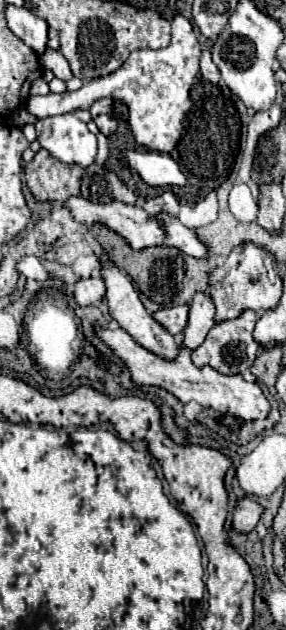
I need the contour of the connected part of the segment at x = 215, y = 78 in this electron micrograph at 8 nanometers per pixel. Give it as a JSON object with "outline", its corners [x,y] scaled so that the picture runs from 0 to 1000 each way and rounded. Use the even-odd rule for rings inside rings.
{"outline":[[[713,76],[706,79],[706,89],[699,89],[699,114],[706,114],[706,124],[741,130],[741,133],[762,133],[769,130],[769,111],[755,108],[755,102],[741,98],[734,92],[734,79]]]}

